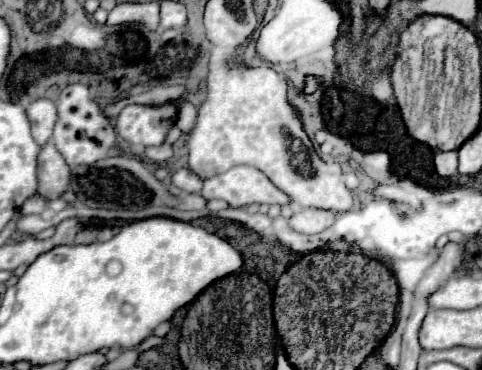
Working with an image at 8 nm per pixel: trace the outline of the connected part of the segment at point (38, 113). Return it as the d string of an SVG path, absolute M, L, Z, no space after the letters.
M38 98L26 108L26 114L28 114L28 120L32 124L34 140L40 146L46 144L52 138L52 128L54 128L54 122L56 122L54 102L50 102L46 98Z

